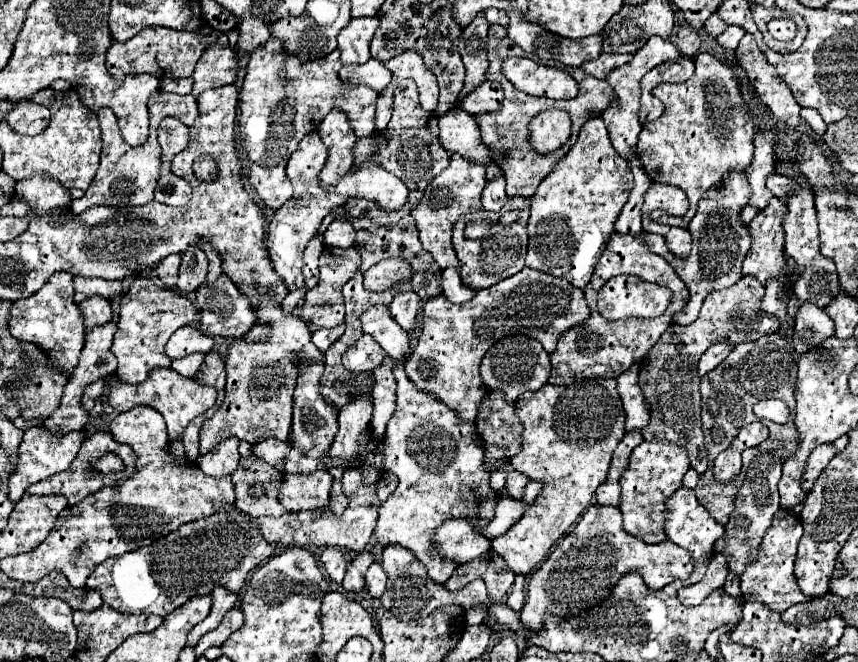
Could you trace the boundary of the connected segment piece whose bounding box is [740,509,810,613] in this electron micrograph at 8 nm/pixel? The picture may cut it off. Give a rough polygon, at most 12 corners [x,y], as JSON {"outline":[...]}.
{"outline":[[774,515],[742,573],[744,601],[804,603],[794,577],[800,519]]}

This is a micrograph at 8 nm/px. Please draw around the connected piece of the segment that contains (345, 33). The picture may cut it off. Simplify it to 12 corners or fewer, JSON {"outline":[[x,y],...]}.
{"outline":[[378,17],[352,19],[338,35],[344,65],[370,59]]}

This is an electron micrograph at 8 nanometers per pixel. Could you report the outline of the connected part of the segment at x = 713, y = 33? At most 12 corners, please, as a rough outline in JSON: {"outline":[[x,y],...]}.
{"outline":[[718,13],[706,21],[704,29],[710,37],[718,37],[728,25],[718,19]]}

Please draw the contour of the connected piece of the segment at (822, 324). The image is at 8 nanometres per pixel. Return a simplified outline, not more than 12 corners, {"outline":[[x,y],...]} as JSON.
{"outline":[[814,303],[798,309],[792,345],[798,353],[834,335],[834,321]]}

